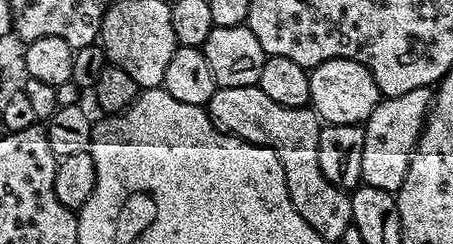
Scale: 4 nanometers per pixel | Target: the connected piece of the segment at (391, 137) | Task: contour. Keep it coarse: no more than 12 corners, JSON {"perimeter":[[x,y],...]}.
{"perimeter":[[434,92],[382,98],[363,124],[361,182],[395,193]]}

